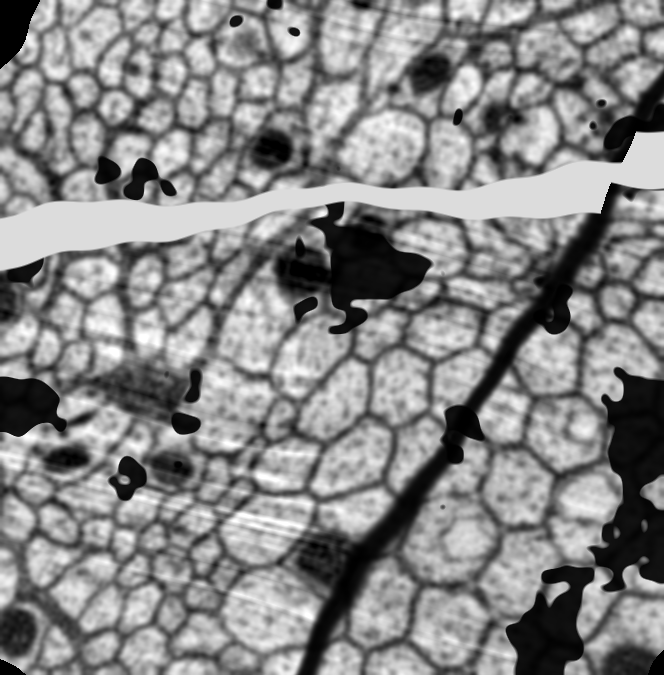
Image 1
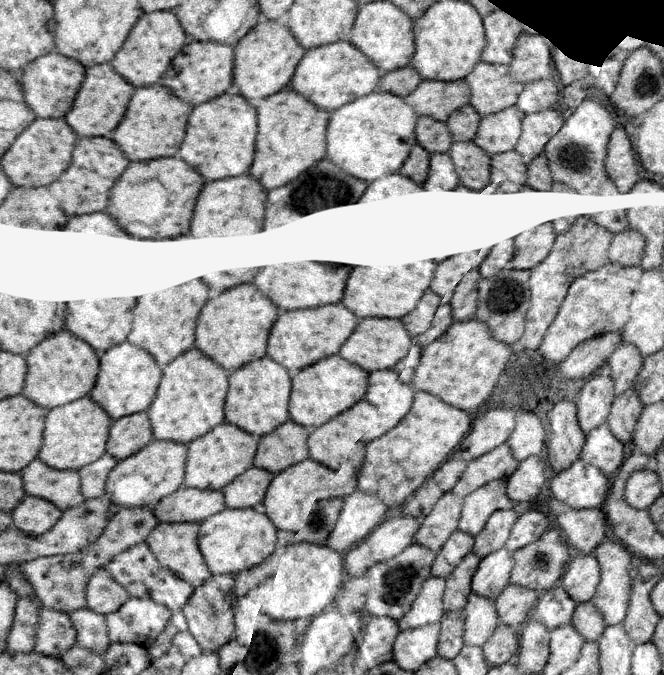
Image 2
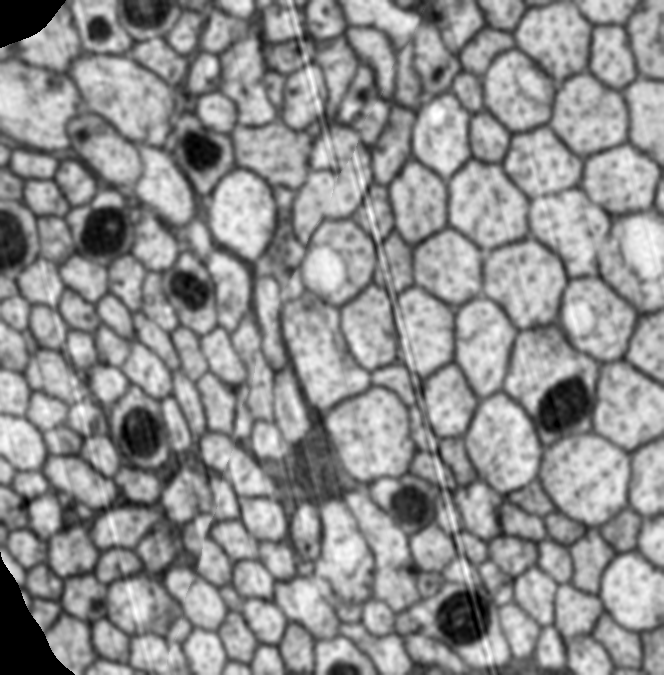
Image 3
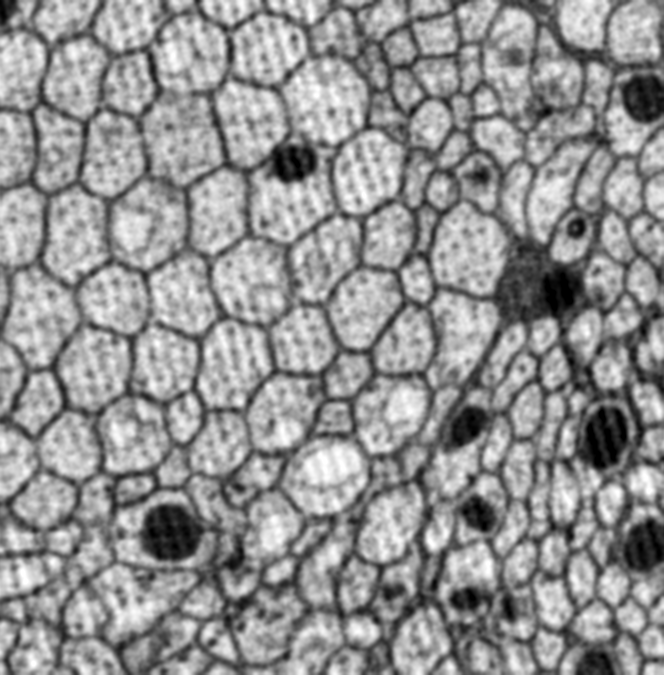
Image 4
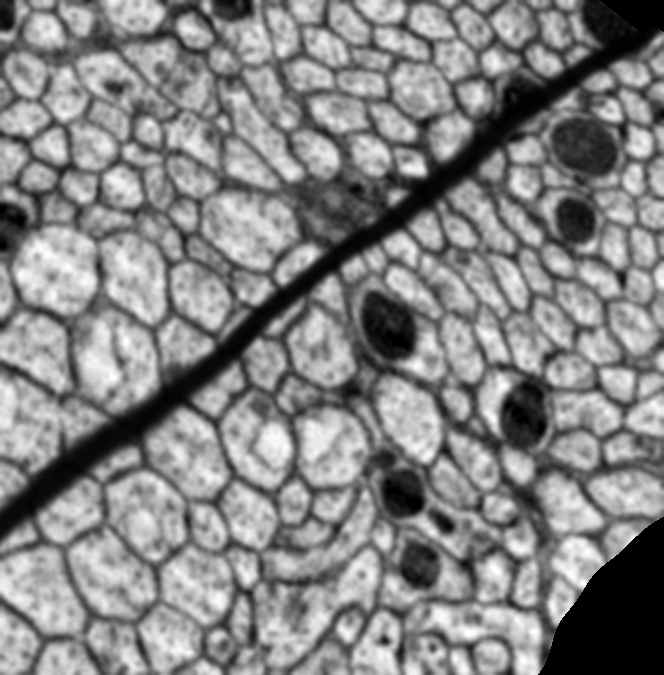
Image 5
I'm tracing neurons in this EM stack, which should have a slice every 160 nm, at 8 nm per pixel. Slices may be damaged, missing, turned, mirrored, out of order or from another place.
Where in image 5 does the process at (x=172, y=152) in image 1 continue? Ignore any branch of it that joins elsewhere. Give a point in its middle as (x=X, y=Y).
(x=511, y=277)

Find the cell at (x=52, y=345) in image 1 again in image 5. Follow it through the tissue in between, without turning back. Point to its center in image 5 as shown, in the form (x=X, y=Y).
(x=391, y=125)

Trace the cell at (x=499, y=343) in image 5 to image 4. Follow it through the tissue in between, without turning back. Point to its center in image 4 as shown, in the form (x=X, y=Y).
(x=518, y=521)

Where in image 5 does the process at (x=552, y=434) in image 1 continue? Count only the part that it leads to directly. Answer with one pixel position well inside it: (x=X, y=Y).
(x=110, y=575)

